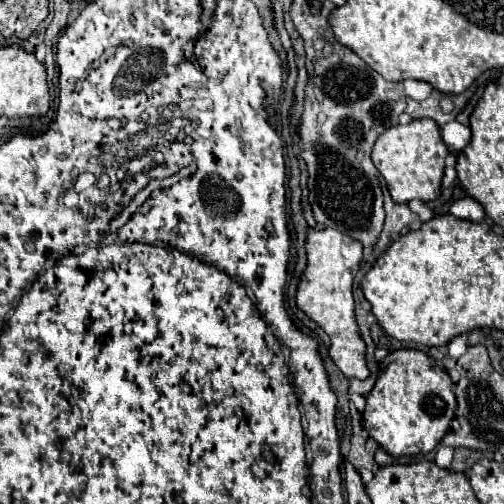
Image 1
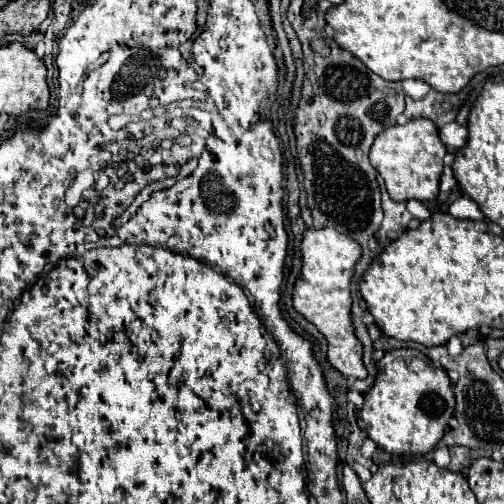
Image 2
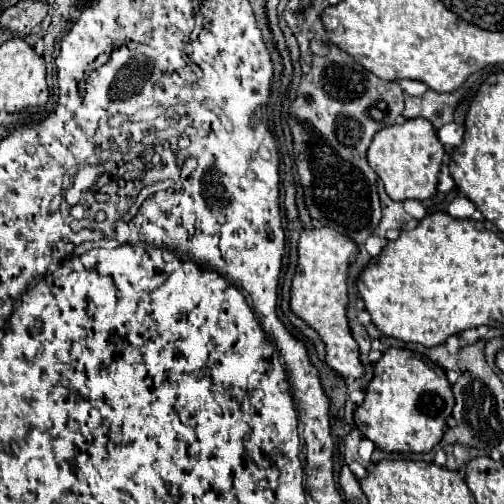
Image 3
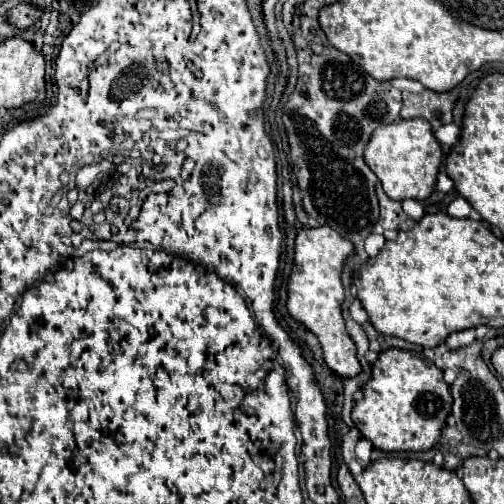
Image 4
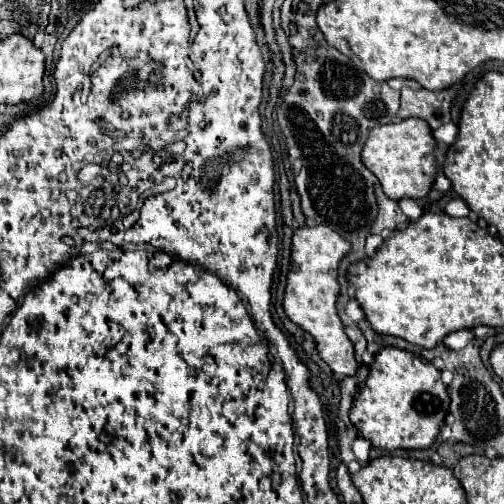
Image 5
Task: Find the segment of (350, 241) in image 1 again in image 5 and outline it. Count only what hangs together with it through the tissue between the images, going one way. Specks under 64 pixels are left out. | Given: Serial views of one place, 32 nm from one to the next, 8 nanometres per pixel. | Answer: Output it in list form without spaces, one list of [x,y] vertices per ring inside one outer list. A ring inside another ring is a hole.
[[[330,226],[298,228],[292,238],[292,262],[284,298],[284,310],[288,318],[314,336],[322,360],[332,368],[334,374],[342,378],[354,376],[358,372],[358,362],[354,358],[354,344],[346,336],[344,324],[336,308],[340,296],[338,266],[350,250],[352,246],[348,244],[348,240],[344,240]]]

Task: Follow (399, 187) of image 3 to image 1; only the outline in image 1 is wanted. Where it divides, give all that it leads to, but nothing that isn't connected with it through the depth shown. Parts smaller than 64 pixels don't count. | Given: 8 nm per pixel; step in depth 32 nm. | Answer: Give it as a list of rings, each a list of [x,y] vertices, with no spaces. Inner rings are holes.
[[[412,120],[410,124],[388,128],[380,140],[376,140],[372,150],[372,162],[384,176],[390,196],[396,202],[410,202],[414,198],[422,202],[436,200],[442,192],[444,160],[448,156],[448,146],[440,136],[440,128],[434,120]]]

